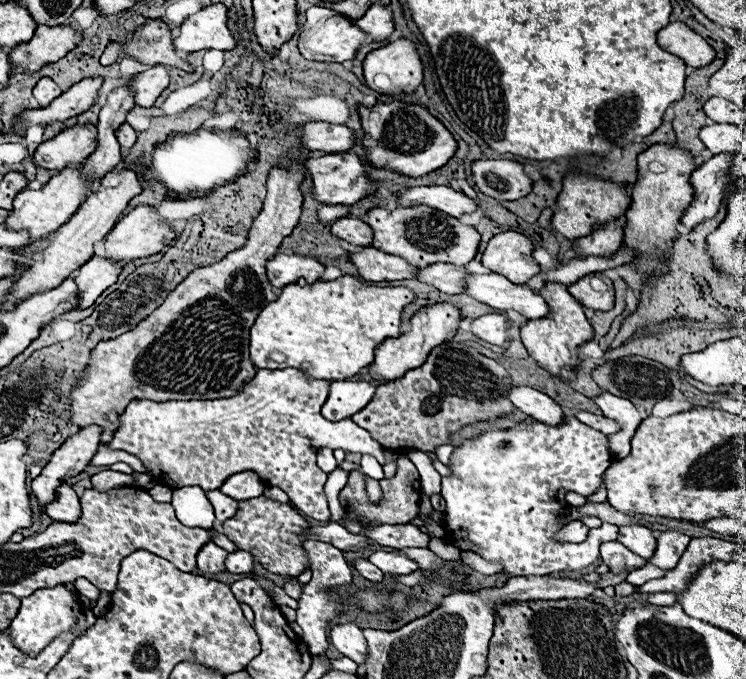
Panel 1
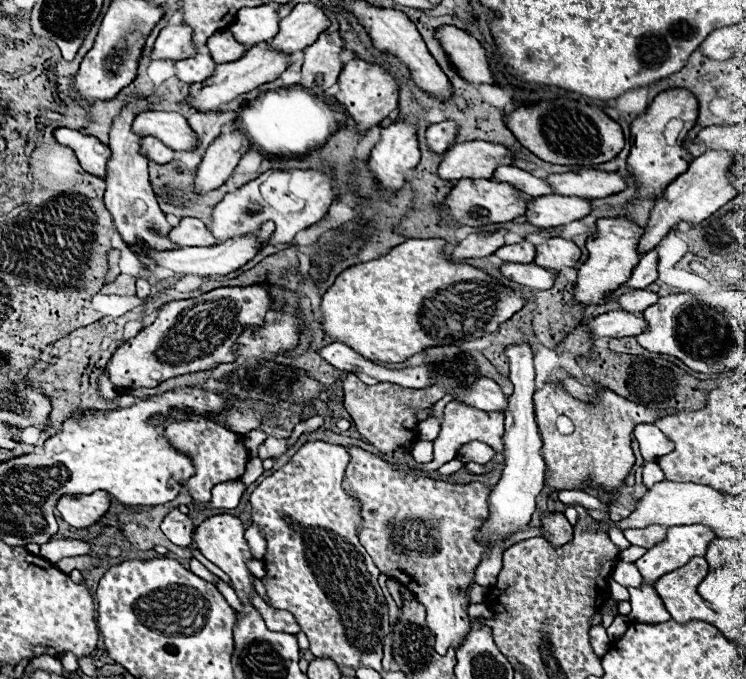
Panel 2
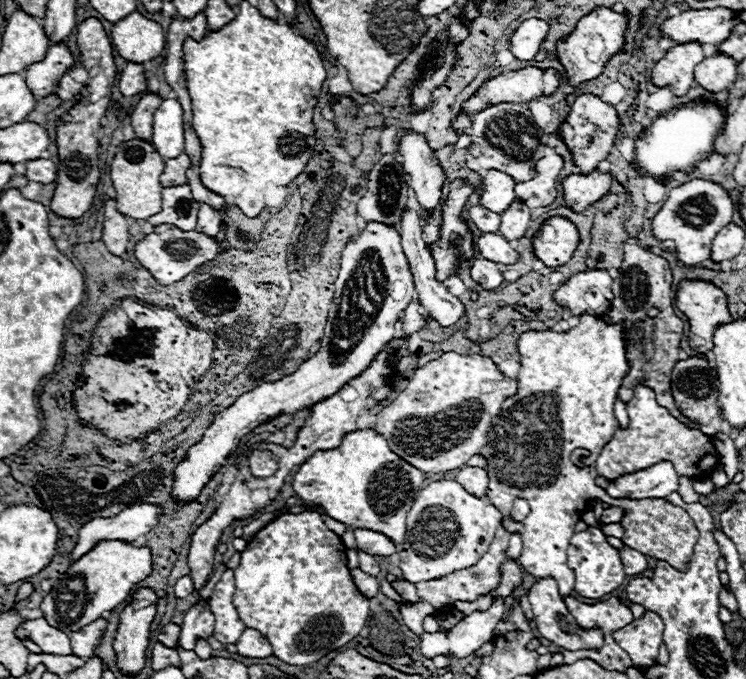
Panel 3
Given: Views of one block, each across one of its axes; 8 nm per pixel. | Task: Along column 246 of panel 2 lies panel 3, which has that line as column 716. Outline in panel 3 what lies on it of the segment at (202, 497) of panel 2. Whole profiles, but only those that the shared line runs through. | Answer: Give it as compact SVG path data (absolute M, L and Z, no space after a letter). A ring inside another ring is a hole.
M638 384L626 408L628 408L630 424L626 430L618 428L616 436L606 444L606 448L602 448L596 460L598 476L616 480L624 474L632 474L632 472L638 472L638 470L644 470L648 466L668 460L678 468L680 476L702 478L718 462L718 454L716 454L716 448L712 446L710 436L678 422L664 406L656 402L654 392L648 386Z

